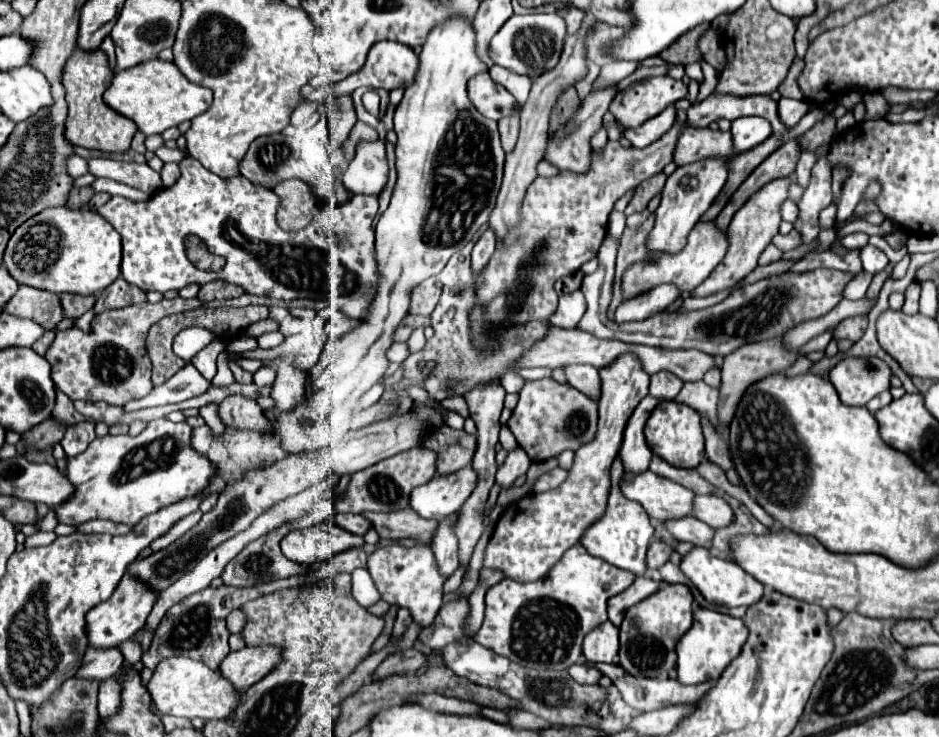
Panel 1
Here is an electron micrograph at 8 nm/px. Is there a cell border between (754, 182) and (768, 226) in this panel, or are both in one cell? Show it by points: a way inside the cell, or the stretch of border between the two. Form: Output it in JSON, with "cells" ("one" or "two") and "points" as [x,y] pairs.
{"cells":"two","points":[[725,233],[734,214],[756,192],[759,192],[760,188],[774,180],[790,178]]}

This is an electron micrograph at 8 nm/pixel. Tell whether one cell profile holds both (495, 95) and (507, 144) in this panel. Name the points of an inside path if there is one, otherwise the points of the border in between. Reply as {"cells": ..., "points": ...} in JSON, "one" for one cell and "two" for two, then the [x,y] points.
{"cells":"two","points":[[497,121],[501,120],[504,116],[513,115],[513,113],[515,112],[515,107],[518,106]]}

